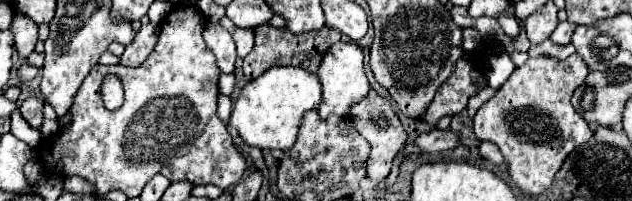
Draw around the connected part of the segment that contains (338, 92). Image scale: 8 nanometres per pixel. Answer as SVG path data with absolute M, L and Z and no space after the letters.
M344 41L334 43L330 47L330 51L326 51L322 55L322 61L320 61L316 75L322 83L322 101L316 107L318 115L322 119L326 119L330 113L346 115L350 103L356 103L358 99L362 99L370 89L366 73L364 73L364 65L362 65L362 49L356 43L350 43L350 41L348 43L344 43Z

